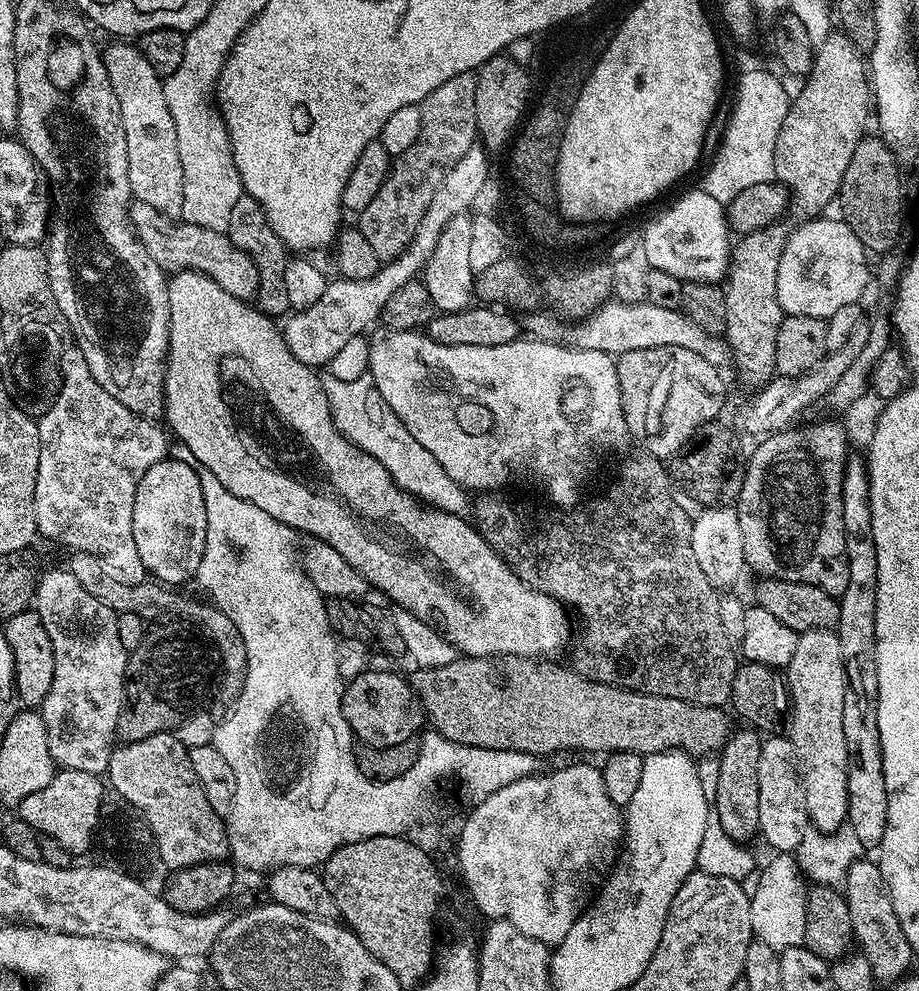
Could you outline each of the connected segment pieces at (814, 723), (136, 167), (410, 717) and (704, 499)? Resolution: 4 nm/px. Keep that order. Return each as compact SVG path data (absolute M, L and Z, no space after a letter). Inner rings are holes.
M833 630L799 633L794 658L790 658L786 669L786 683L790 697L790 723L786 735L796 751L808 819L813 829L833 833L848 818L844 706L850 695L850 677L839 635Z
M112 42L102 52L106 74L114 94L118 98L118 110L122 118L122 130L126 134L126 166L130 174L130 190L137 201L154 206L154 209L169 217L179 217L182 213L182 158L178 150L178 130L174 130L174 118L170 106L166 106L164 81L146 62L139 47L132 42Z
M369 670L347 681L340 696L340 709L353 737L369 748L397 746L413 739L417 735L415 732L419 733L426 724L424 709L420 707L411 683L396 672Z
M713 422L703 424L691 440L667 461L666 467L673 485L685 497L688 495L697 500L700 506L723 508L735 505L740 497L746 464L742 456L740 460L740 448L732 441L731 434L720 422Z

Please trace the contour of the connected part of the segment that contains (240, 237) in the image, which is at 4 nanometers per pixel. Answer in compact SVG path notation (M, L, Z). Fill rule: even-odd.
M245 194L238 198L234 211L230 213L227 236L238 250L244 251L256 263L257 272L261 277L254 300L260 311L267 312L273 318L280 318L280 315L283 317L289 311L284 271L290 259L290 252L280 241L278 234L274 234L262 206L253 196Z

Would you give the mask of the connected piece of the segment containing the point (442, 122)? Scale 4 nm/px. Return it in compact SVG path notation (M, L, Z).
M464 72L450 78L450 82L442 82L438 90L434 90L419 104L422 130L418 130L414 146L395 157L386 182L378 194L370 198L370 206L358 214L360 232L366 234L366 242L370 242L380 261L394 260L407 250L408 243L422 222L422 214L426 214L436 191L443 188L447 172L462 158L462 154L477 143L475 89L475 75Z

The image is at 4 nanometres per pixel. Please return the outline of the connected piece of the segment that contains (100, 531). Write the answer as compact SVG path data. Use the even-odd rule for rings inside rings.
M75 346L65 347L60 359L60 393L47 414L39 417L38 423L40 453L38 478L34 486L37 533L48 540L65 544L72 552L85 552L98 558L98 562L106 566L106 574L110 574L110 578L118 578L118 582L145 583L142 558L138 558L138 546L134 546L134 494L142 474L169 455L170 440L165 429L160 429L159 423L126 410L118 398L106 394L106 390L94 382L94 374L90 374L86 358L82 358L80 349Z

